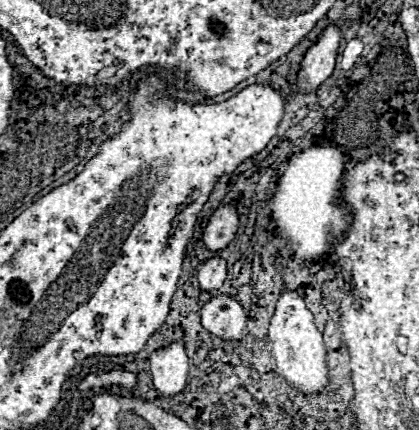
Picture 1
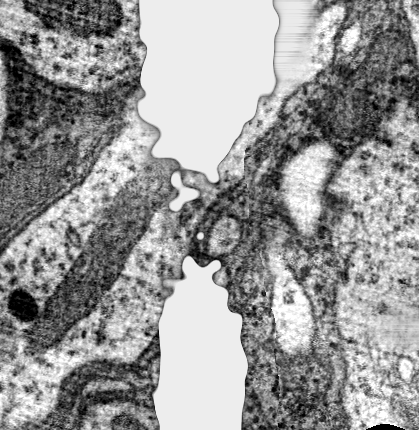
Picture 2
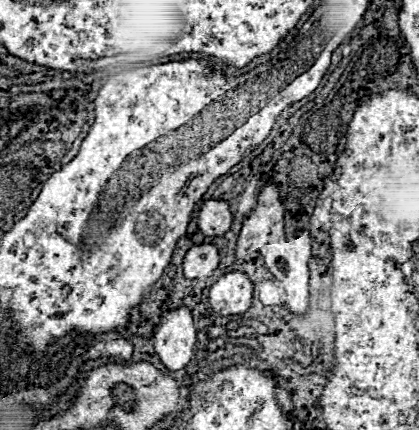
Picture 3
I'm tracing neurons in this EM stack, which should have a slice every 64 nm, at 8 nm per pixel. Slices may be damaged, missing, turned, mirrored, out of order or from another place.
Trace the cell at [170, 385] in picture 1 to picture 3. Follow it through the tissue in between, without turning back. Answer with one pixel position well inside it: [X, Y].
[175, 340]

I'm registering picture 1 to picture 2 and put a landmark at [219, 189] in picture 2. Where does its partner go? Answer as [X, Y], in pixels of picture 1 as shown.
[218, 176]

